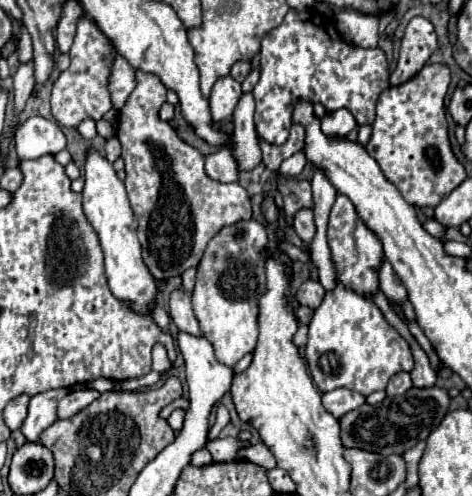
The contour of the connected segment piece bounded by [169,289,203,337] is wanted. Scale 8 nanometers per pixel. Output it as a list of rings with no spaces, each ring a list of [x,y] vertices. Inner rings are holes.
[[[175,289],[171,293],[171,299],[169,299],[169,315],[171,319],[175,321],[175,325],[179,327],[179,331],[185,331],[185,333],[191,333],[195,337],[201,337],[203,331],[199,329],[199,323],[197,323],[197,317],[193,313],[193,307],[191,307],[191,297],[183,291],[183,289]]]

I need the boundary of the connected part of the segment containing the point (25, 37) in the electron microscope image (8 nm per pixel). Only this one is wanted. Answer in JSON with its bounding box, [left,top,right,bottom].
[17,27,33,63]

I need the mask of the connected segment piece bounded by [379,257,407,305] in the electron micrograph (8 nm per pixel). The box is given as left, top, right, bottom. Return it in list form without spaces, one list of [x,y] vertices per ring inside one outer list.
[[[387,257],[381,259],[381,267],[379,267],[379,289],[385,293],[385,297],[391,297],[399,305],[401,305],[401,301],[407,299],[405,285],[397,277],[397,273],[393,271],[391,263],[387,261]]]

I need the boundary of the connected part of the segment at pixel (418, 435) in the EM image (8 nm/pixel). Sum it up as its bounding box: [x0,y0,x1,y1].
[339,387,449,455]

